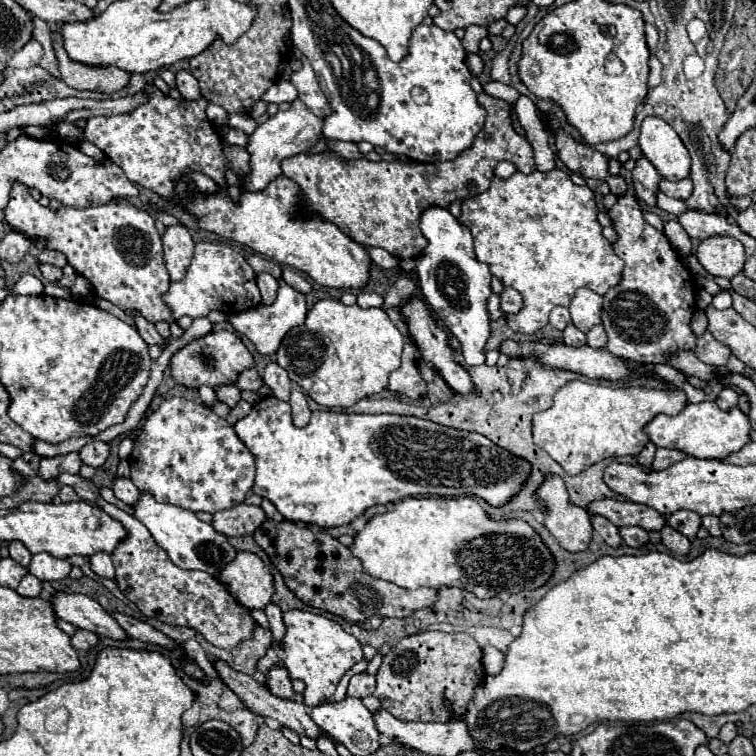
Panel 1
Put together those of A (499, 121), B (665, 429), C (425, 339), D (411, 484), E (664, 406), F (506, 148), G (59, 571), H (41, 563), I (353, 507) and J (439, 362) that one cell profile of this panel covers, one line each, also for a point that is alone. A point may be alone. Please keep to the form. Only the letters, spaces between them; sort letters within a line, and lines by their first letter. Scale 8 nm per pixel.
A F
B
C J
D I
E
G H

